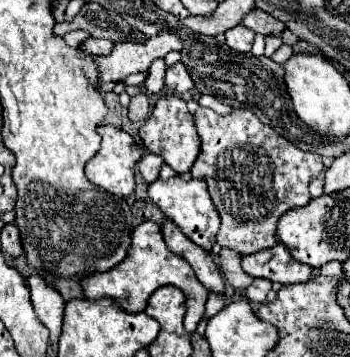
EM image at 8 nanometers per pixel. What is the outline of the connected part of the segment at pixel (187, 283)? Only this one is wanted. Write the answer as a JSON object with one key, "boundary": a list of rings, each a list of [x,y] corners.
{"boundary":[[[144,221],[132,231],[132,243],[128,247],[126,259],[120,265],[114,265],[112,269],[108,269],[108,273],[92,273],[90,277],[84,277],[82,291],[86,297],[92,297],[92,299],[112,297],[128,313],[140,313],[146,309],[150,295],[158,287],[164,287],[164,285],[174,285],[184,293],[186,299],[184,329],[187,333],[194,333],[198,321],[204,315],[204,305],[208,299],[208,293],[204,293],[204,287],[200,285],[194,271],[190,269],[190,263],[166,247],[160,227],[154,221]]]}

